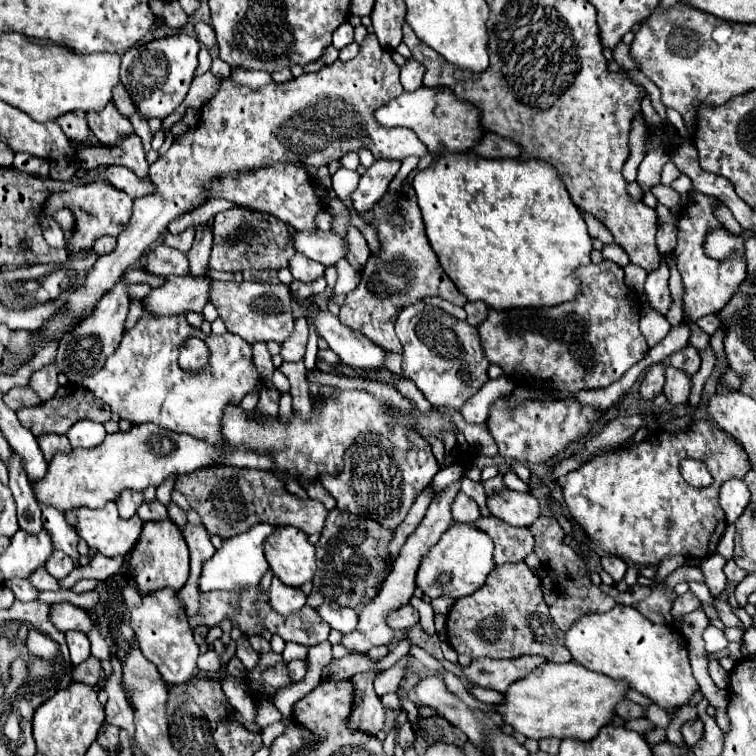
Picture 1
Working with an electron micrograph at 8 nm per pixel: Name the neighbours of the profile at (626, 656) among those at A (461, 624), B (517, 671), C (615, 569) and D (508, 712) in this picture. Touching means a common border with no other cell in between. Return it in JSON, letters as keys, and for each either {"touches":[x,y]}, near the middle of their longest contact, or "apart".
{"A":{"touches":[566,647]},"B":"apart","C":"apart","D":{"touches":[602,673]}}

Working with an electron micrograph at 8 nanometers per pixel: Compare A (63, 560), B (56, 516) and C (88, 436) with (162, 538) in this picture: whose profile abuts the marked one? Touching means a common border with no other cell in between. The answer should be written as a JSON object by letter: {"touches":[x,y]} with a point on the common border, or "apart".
{"A":"apart","B":"apart","C":"apart"}

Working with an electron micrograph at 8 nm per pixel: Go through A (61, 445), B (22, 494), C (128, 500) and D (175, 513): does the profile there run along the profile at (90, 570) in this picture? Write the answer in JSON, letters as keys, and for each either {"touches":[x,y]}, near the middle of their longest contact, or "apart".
{"A":"apart","B":"apart","C":"apart","D":"apart"}

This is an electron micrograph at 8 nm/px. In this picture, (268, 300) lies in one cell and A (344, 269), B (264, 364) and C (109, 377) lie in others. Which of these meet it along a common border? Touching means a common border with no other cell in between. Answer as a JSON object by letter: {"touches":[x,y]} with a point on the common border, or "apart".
{"A":"apart","B":{"touches":[258,342]},"C":{"touches":[239,336]}}

